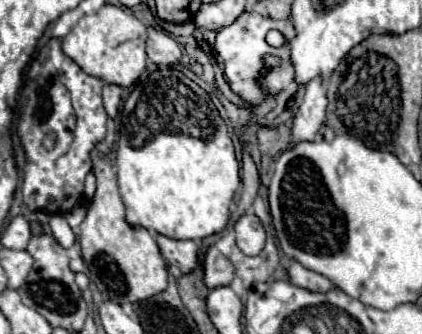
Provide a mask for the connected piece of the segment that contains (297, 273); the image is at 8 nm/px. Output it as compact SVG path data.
M292 261L292 265L288 267L288 277L290 277L292 285L298 285L302 289L316 291L316 293L326 293L334 287L324 275L318 275L318 273L302 267L298 261Z

